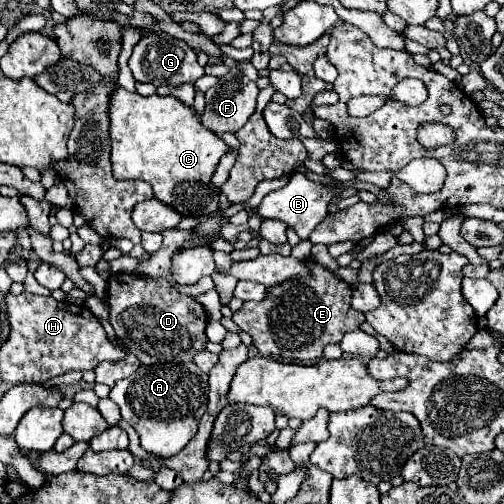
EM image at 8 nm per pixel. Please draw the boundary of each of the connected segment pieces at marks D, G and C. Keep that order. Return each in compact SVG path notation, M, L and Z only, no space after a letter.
M111 274L107 282L107 306L109 322L117 338L125 344L127 352L133 352L141 364L159 364L159 362L189 362L201 350L205 350L207 336L207 312L191 296L179 294L165 278L151 278L141 274Z
M167 34L141 38L133 48L133 54L129 58L129 68L137 82L151 82L155 86L163 86L163 84L175 86L175 84L185 84L185 82L195 84L205 74L205 70L197 62L197 54L183 40L177 40Z
M117 86L109 96L109 138L111 138L111 164L115 178L119 180L135 178L149 182L155 198L173 206L183 216L187 214L203 216L219 210L221 192L211 186L211 176L221 156L229 150L229 146L219 136L213 136L207 128L201 126L193 108L185 108L185 104L173 100L171 96L153 94L143 98L137 92L127 92L121 86Z

